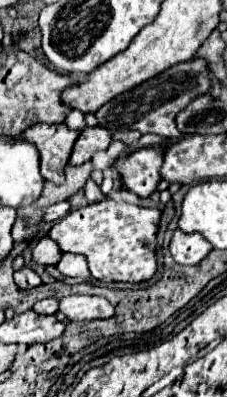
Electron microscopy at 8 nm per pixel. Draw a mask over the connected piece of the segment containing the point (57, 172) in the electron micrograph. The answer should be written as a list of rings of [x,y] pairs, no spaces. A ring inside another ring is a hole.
[[[64,123],[32,125],[20,135],[20,139],[36,145],[40,153],[40,173],[46,181],[52,181],[56,185],[64,181],[64,167],[70,159],[76,137],[78,133],[66,129]]]

